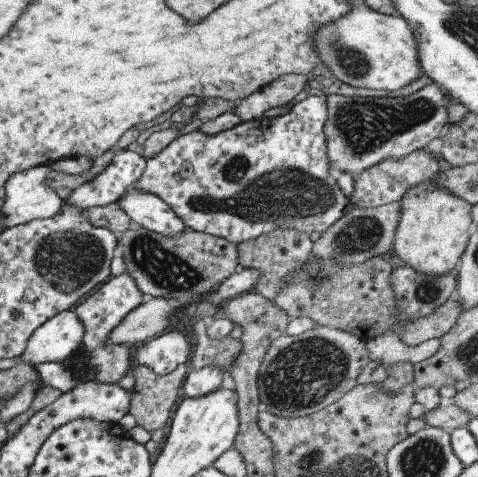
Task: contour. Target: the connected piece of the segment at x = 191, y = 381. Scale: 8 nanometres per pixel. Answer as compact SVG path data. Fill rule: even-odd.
M207 365L188 372L182 390L185 397L202 397L217 390L225 382L223 370L217 365Z

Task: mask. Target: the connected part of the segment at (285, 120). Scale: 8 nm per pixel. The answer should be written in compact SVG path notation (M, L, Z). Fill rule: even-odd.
M310 96L296 103L285 116L241 122L218 135L204 135L201 131L178 136L157 156L146 159L145 170L126 192L154 194L166 202L192 231L222 238L238 245L277 229L324 233L335 224L352 204L339 188L336 174L327 154L325 125L328 112L327 96Z

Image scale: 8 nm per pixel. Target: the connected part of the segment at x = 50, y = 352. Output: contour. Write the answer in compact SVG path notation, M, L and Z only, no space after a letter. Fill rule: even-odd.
M60 312L32 334L21 358L32 366L46 362L62 363L80 350L84 334L84 326L74 312Z

